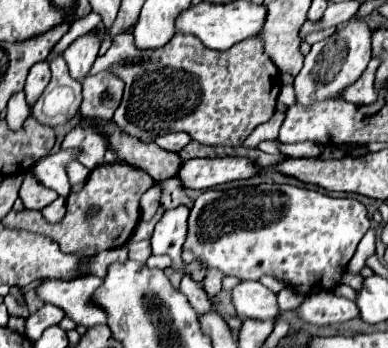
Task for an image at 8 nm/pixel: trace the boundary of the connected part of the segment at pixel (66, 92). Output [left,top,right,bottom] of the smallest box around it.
[32,55,82,127]

